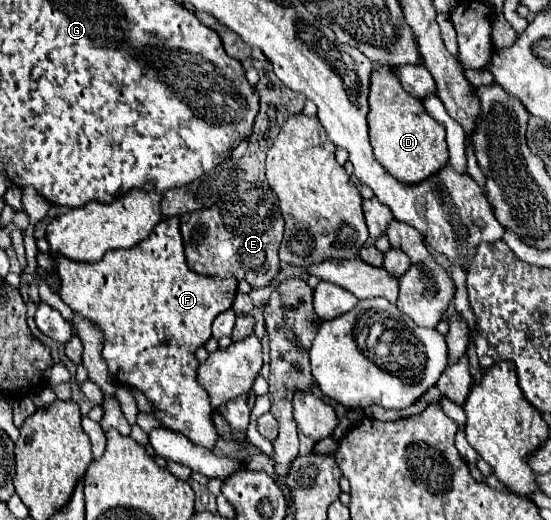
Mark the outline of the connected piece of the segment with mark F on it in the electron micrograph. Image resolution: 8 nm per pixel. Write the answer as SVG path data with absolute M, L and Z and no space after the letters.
M164 218L138 246L128 250L110 250L98 262L74 262L58 254L58 276L62 280L60 298L78 314L96 322L104 330L102 356L108 362L110 374L118 384L130 384L138 388L156 408L154 416L164 426L188 436L194 444L208 450L216 446L218 432L212 422L212 408L208 394L196 382L198 360L194 352L212 338L212 320L228 310L234 302L238 280L204 276L188 268L184 256L184 244L180 236L180 218Z

